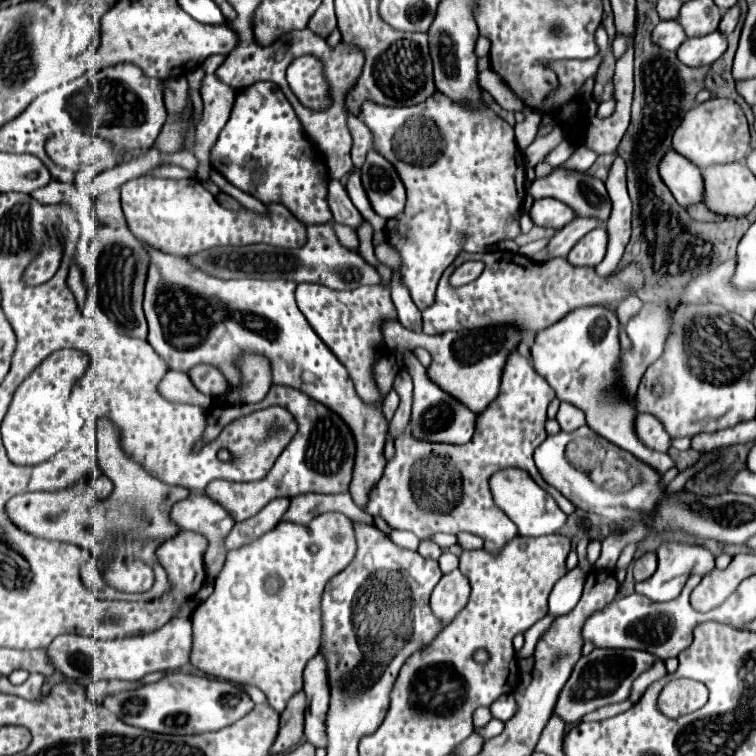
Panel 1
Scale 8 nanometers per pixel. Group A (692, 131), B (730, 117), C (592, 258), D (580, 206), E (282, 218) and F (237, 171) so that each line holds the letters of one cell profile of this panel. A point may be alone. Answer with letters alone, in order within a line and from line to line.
A B
C
D
E
F

